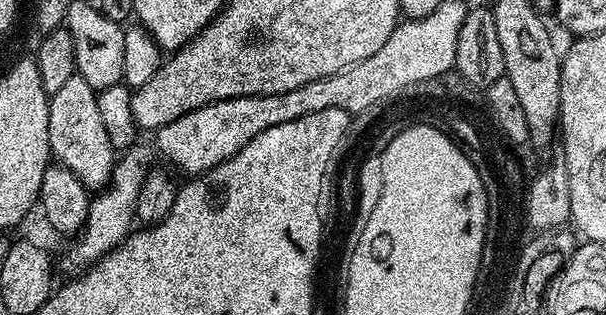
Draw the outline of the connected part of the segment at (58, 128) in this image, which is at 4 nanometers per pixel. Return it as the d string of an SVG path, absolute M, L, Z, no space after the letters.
M74 75L49 99L49 152L56 164L73 172L89 191L105 188L115 164L115 150L99 116L97 94L87 79Z

